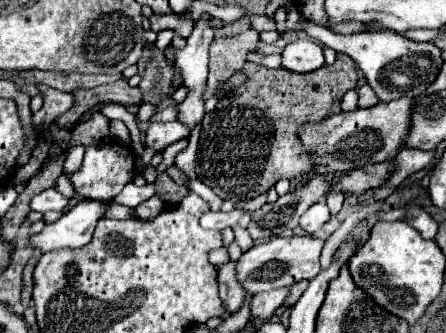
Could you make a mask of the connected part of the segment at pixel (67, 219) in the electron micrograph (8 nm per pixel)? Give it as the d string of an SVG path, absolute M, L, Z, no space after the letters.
M81 201L63 213L63 217L51 225L45 225L43 233L31 237L31 245L43 253L63 247L85 247L95 231L99 219L103 219L107 203Z

